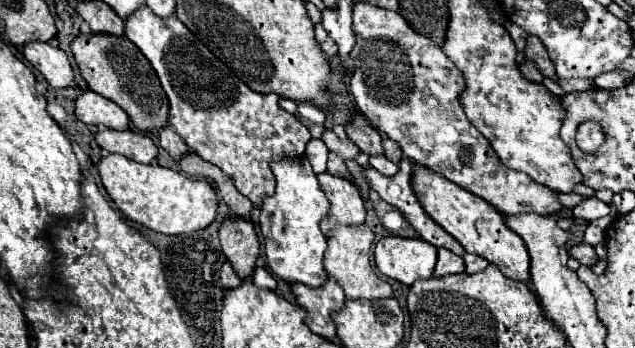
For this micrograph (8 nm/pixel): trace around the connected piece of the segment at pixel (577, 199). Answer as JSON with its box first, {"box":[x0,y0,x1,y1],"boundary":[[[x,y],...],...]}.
{"box":[557,193,587,209],"boundary":[[[557,193],[557,197],[559,197],[559,201],[565,209],[573,209],[573,207],[577,207],[579,203],[583,203],[587,199],[587,197],[577,195],[577,193]]]}

